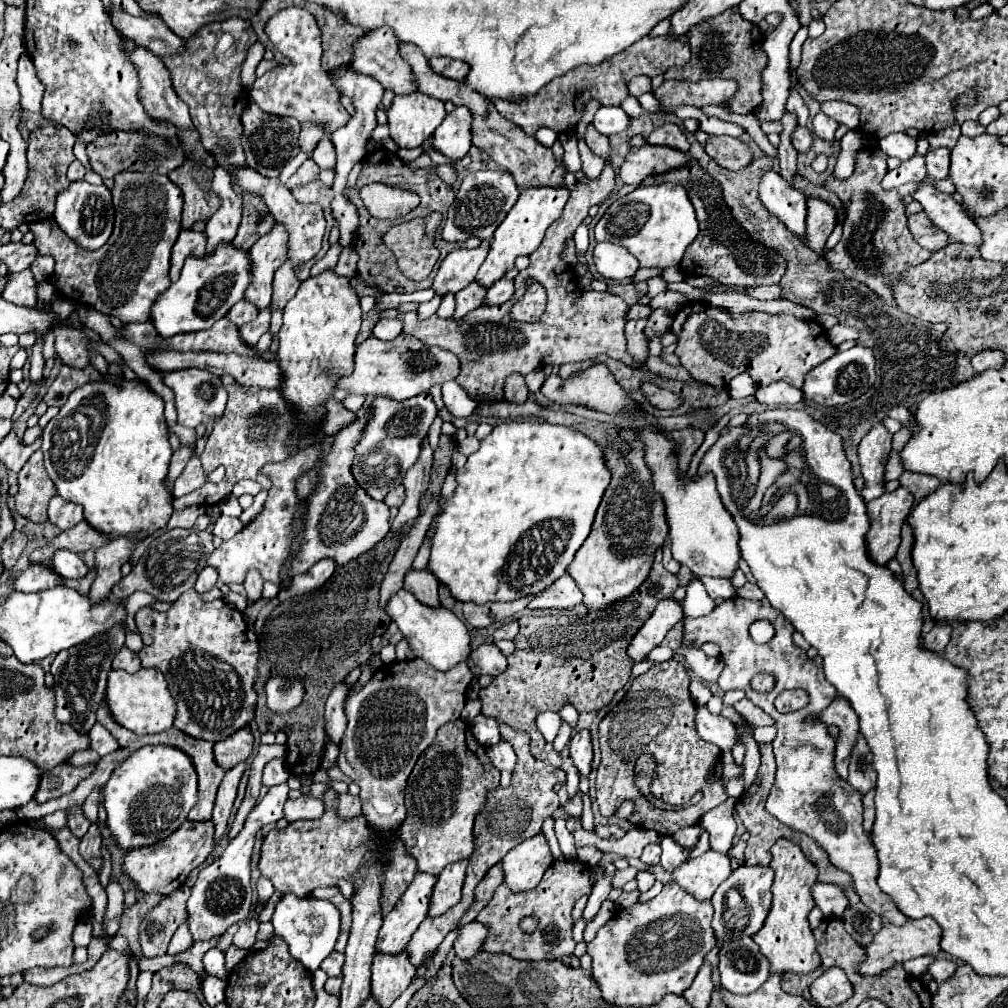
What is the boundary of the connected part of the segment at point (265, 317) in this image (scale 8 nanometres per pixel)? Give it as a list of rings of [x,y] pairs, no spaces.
[[[264,308],[264,310],[260,310],[260,314],[258,314],[258,318],[256,318],[254,322],[244,324],[242,328],[238,328],[242,342],[244,342],[246,346],[254,348],[254,346],[258,344],[260,336],[262,336],[264,332],[268,332],[268,324],[270,324],[270,308]]]

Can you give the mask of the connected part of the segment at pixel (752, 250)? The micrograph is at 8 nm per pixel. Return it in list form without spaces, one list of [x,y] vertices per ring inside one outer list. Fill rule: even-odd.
[[[686,164],[676,170],[652,176],[644,180],[646,184],[662,184],[662,182],[678,182],[688,190],[690,200],[696,206],[696,216],[700,222],[700,234],[696,240],[686,248],[684,258],[680,262],[680,272],[688,278],[694,276],[710,276],[726,286],[764,286],[764,284],[778,284],[786,272],[786,260],[778,250],[766,248],[764,244],[752,240],[748,232],[734,220],[728,204],[722,198],[722,186],[700,166],[700,164]]]

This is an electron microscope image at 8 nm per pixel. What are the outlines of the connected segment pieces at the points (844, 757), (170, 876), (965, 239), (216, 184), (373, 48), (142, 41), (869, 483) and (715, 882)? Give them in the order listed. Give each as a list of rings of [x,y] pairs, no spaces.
[[[834,698],[832,704],[820,712],[819,720],[827,725],[840,728],[840,738],[836,742],[836,772],[842,780],[848,778],[848,762],[850,762],[850,748],[854,746],[858,734],[858,716],[850,708],[844,698]]]
[[[186,820],[186,824],[182,824],[182,828],[174,832],[174,836],[168,836],[166,840],[150,848],[136,848],[134,852],[128,852],[122,864],[122,872],[144,894],[168,896],[170,892],[178,890],[184,884],[186,876],[206,860],[212,846],[214,846],[214,824],[210,824],[210,820],[206,824],[194,824]]]
[[[930,180],[920,182],[920,186],[912,192],[912,198],[922,204],[928,218],[938,228],[942,228],[954,242],[974,244],[974,246],[980,244],[982,236],[974,220],[964,214],[962,206],[952,196],[938,192]]]
[[[216,168],[214,170],[214,180],[212,180],[212,190],[220,196],[222,206],[220,210],[206,222],[206,236],[208,236],[208,246],[206,246],[206,256],[212,256],[222,242],[232,242],[240,224],[242,216],[242,196],[236,194],[236,190],[230,186],[230,176],[226,170]]]
[[[378,28],[378,30],[370,30],[366,36],[362,36],[358,40],[358,44],[354,46],[354,62],[352,62],[352,70],[364,76],[372,76],[376,78],[384,88],[394,90],[396,94],[412,94],[418,90],[414,74],[410,70],[410,64],[400,56],[398,50],[400,42],[396,38],[396,34],[390,28]]]
[[[114,4],[108,8],[108,16],[118,34],[156,56],[174,56],[174,52],[182,52],[182,38],[174,36],[174,32],[170,32],[170,28],[166,28],[158,16],[130,16]]]
[[[884,424],[872,426],[872,430],[860,440],[858,444],[860,474],[866,480],[866,486],[860,492],[860,496],[864,498],[864,502],[870,502],[884,494],[882,476],[890,450],[892,450],[892,434],[886,430]]]
[[[708,850],[700,858],[680,864],[672,874],[674,880],[696,900],[710,900],[730,872],[730,858],[726,854]]]

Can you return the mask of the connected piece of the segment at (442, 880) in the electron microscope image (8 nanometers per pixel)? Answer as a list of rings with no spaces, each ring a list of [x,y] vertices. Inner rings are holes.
[[[462,860],[458,864],[450,864],[450,868],[442,872],[430,898],[430,908],[428,908],[430,918],[442,916],[446,910],[450,910],[452,906],[460,902],[460,890],[462,890],[464,876],[466,876],[466,864],[468,862]]]

